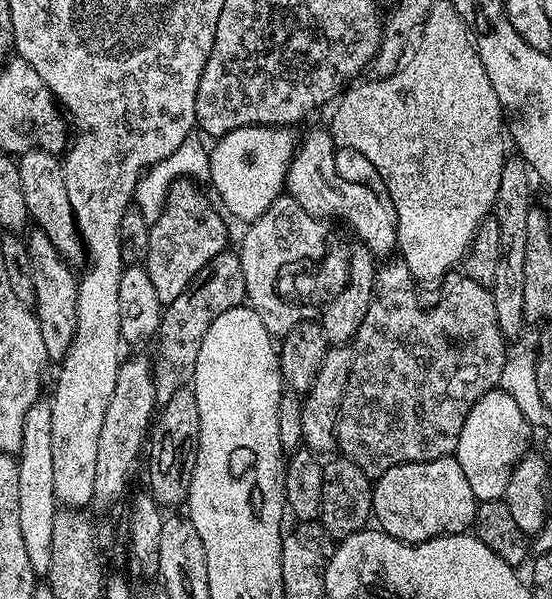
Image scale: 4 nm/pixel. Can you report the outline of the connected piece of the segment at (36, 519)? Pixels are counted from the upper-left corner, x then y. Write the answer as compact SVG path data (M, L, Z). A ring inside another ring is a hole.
M39 401L24 419L21 451L16 455L19 476L19 526L28 561L37 576L45 576L51 567L53 520L58 510L52 472L52 419L49 402Z

